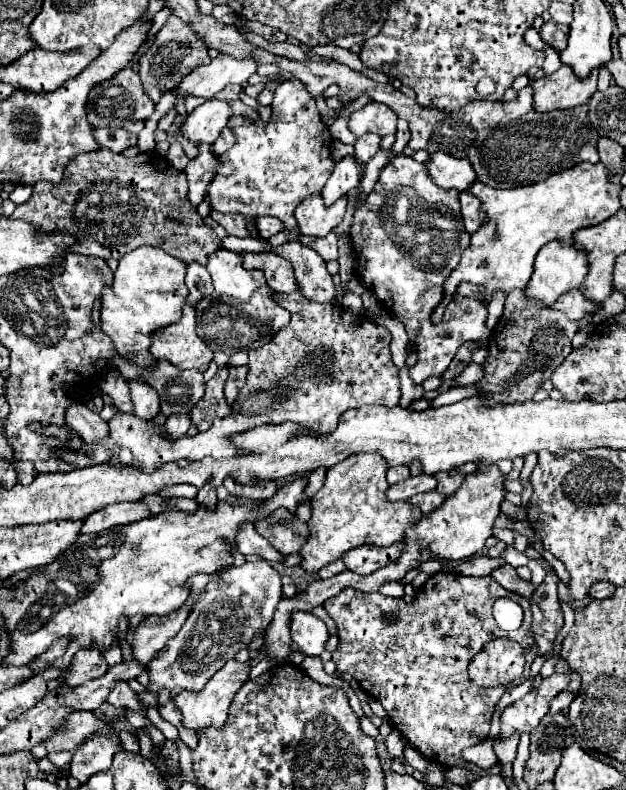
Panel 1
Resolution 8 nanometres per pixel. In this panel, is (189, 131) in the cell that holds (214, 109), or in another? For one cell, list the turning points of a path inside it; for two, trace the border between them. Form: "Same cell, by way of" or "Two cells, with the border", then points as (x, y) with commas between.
Same cell, by way of (200, 117)

